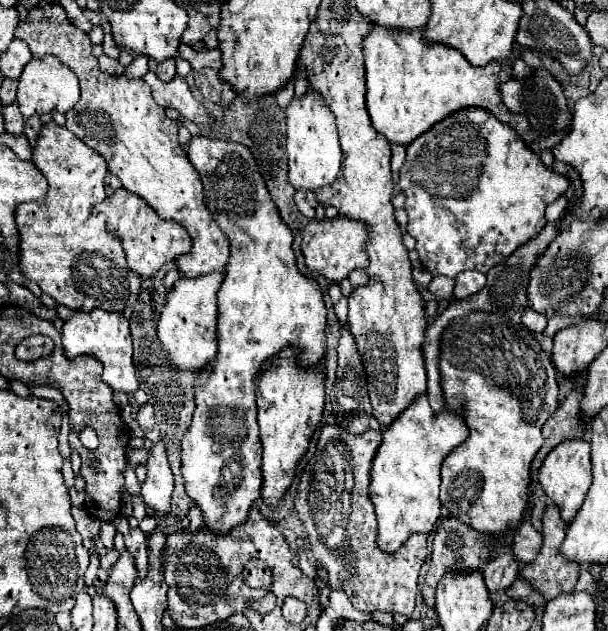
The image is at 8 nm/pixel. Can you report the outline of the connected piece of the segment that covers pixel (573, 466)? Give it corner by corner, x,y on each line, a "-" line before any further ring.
566,440
564,444
558,444
548,452
544,464
538,472
538,482
544,488
546,496
560,506
560,514
564,522
570,522
578,508
582,506
582,500
592,486
592,464
590,464
590,444
586,440

